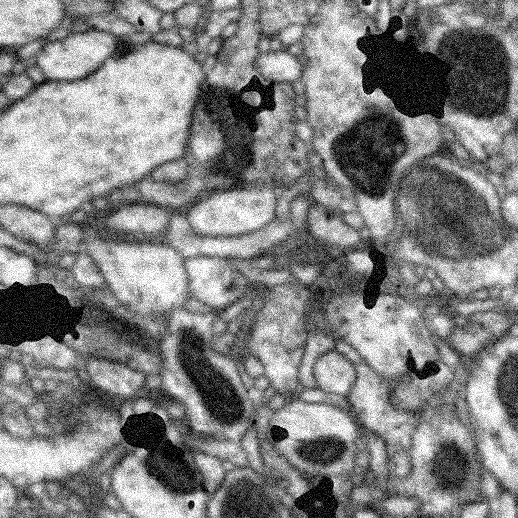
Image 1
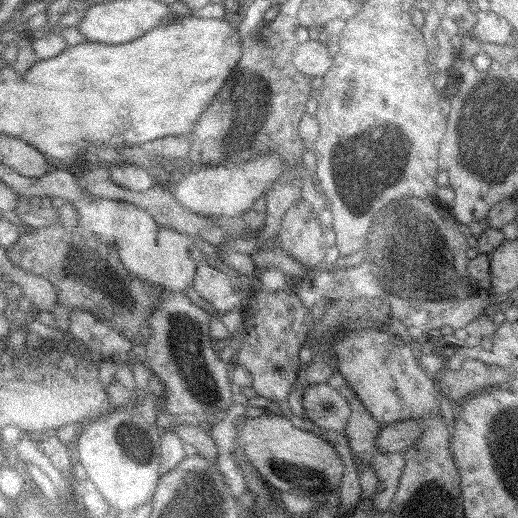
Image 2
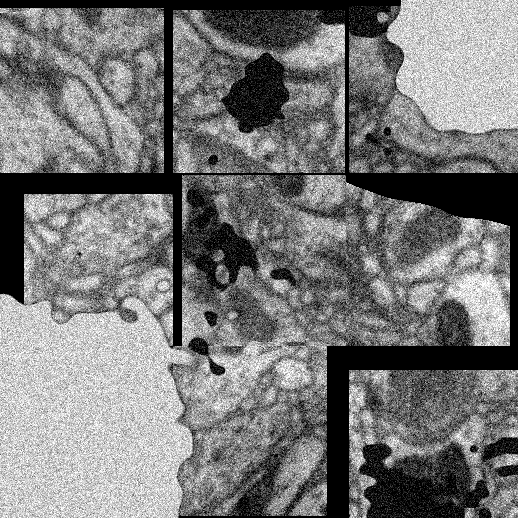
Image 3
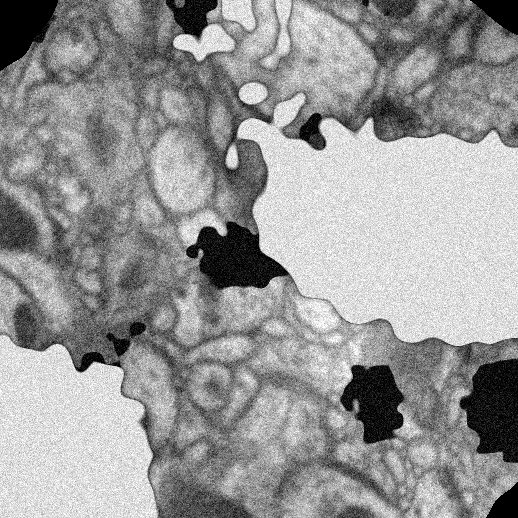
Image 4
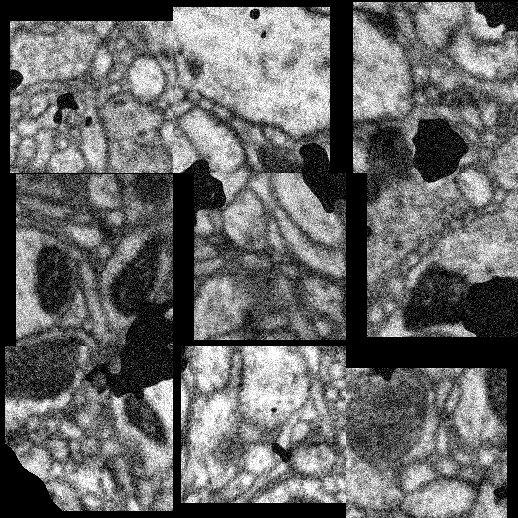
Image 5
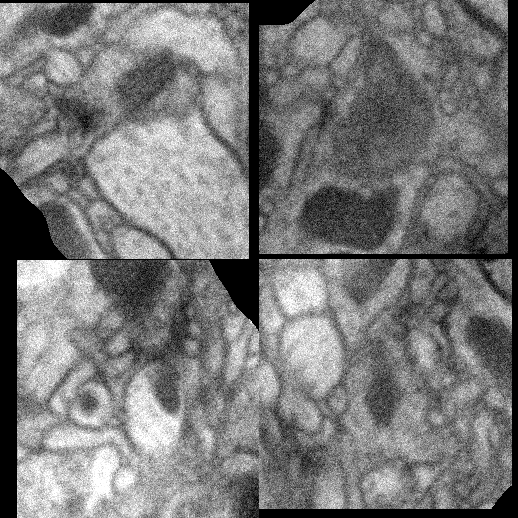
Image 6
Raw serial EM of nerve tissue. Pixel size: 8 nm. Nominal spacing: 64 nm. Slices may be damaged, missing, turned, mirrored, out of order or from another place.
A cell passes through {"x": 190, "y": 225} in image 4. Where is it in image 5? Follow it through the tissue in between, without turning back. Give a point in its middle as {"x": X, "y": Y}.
{"x": 244, "y": 218}

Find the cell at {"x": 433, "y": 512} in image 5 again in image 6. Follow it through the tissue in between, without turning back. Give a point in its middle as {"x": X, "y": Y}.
{"x": 318, "y": 42}

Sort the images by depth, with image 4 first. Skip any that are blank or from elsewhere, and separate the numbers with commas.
4, 6, 3, 2, 1, 5

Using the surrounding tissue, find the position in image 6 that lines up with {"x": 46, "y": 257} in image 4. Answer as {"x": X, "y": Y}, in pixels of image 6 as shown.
{"x": 460, "y": 301}

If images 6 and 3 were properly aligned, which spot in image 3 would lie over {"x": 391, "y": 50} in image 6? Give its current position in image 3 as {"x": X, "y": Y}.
{"x": 220, "y": 144}

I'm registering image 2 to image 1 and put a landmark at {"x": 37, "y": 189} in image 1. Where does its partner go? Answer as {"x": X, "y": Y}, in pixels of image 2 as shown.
{"x": 46, "y": 136}

